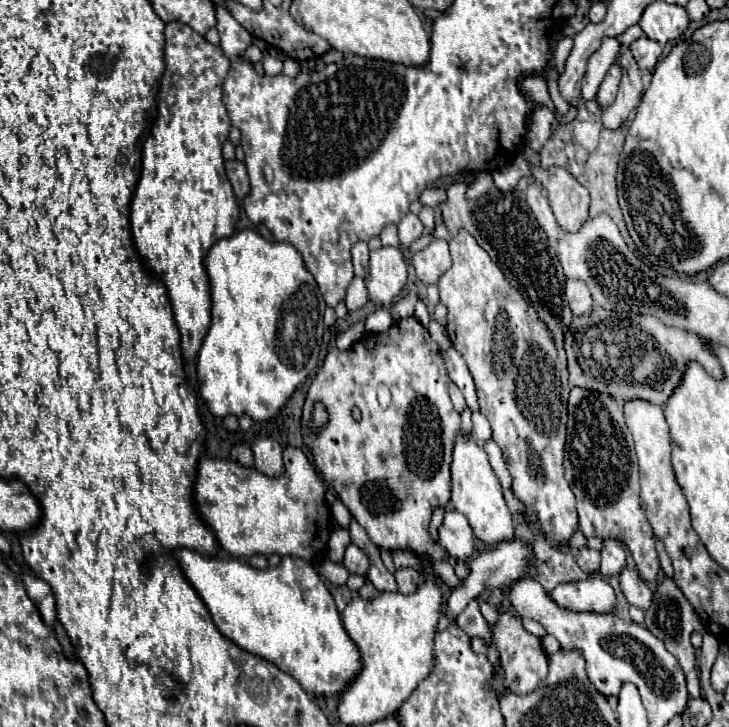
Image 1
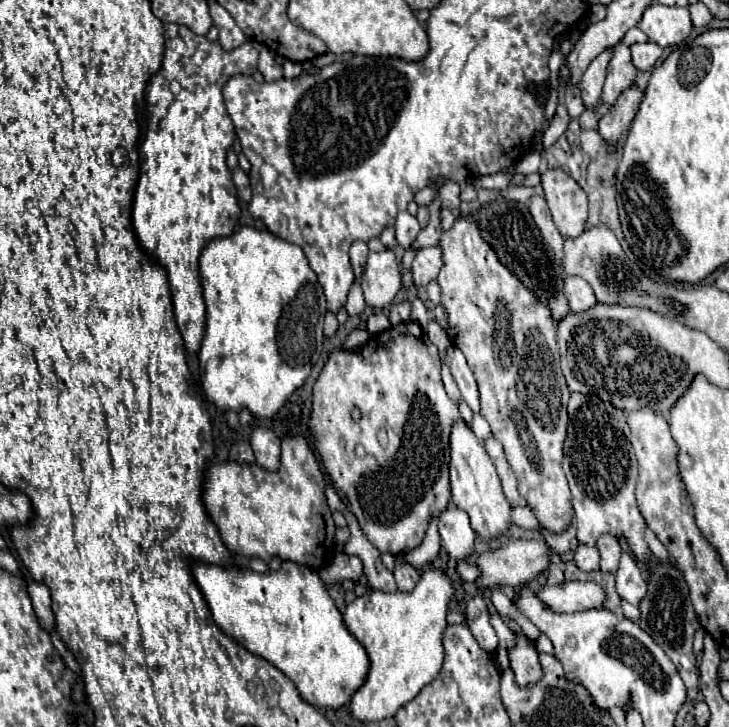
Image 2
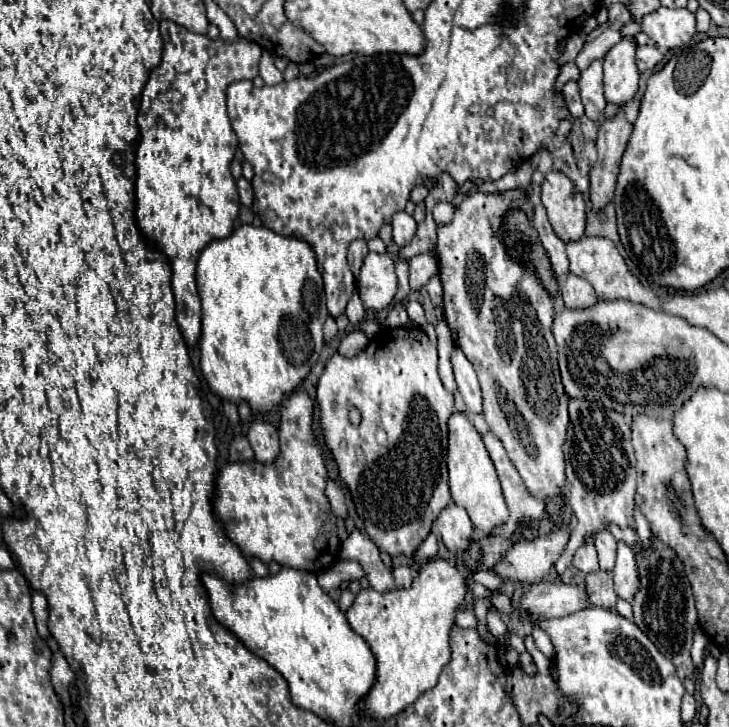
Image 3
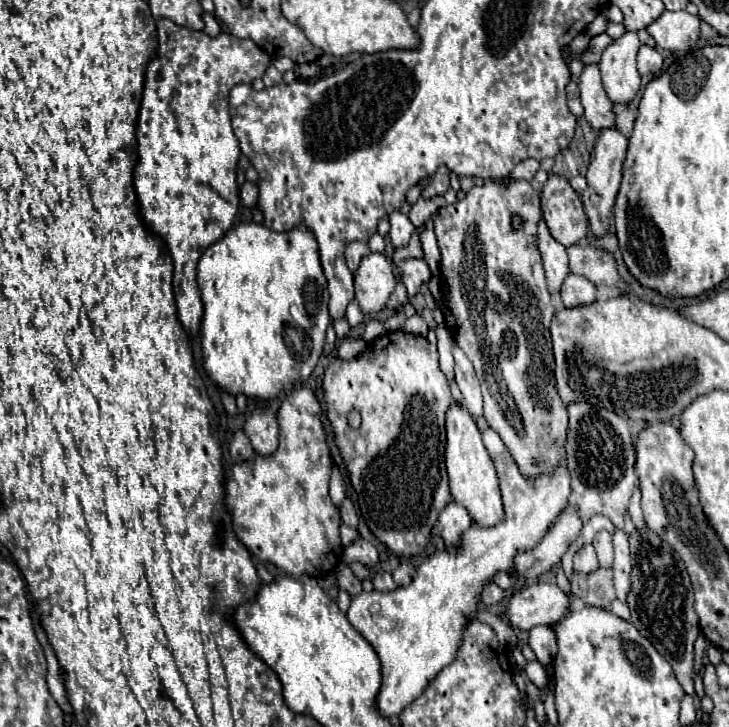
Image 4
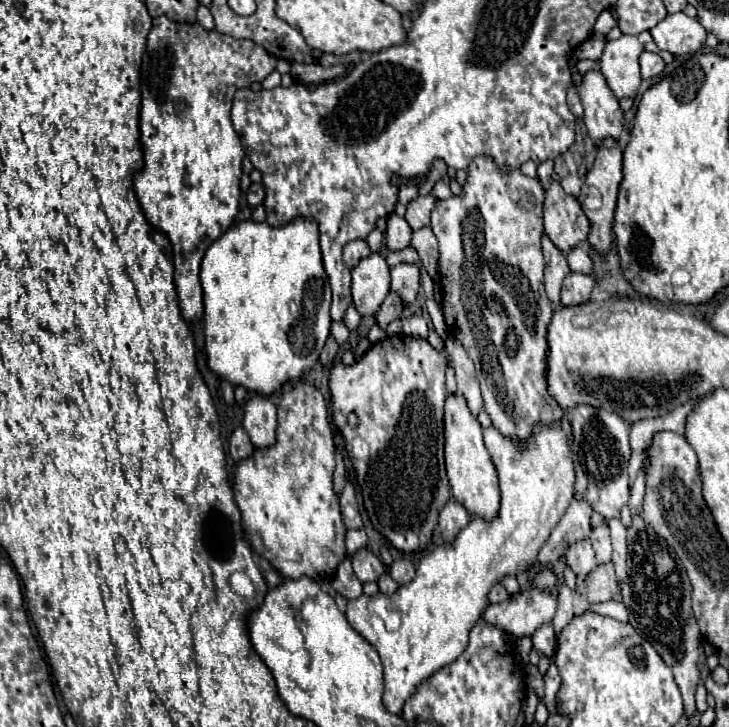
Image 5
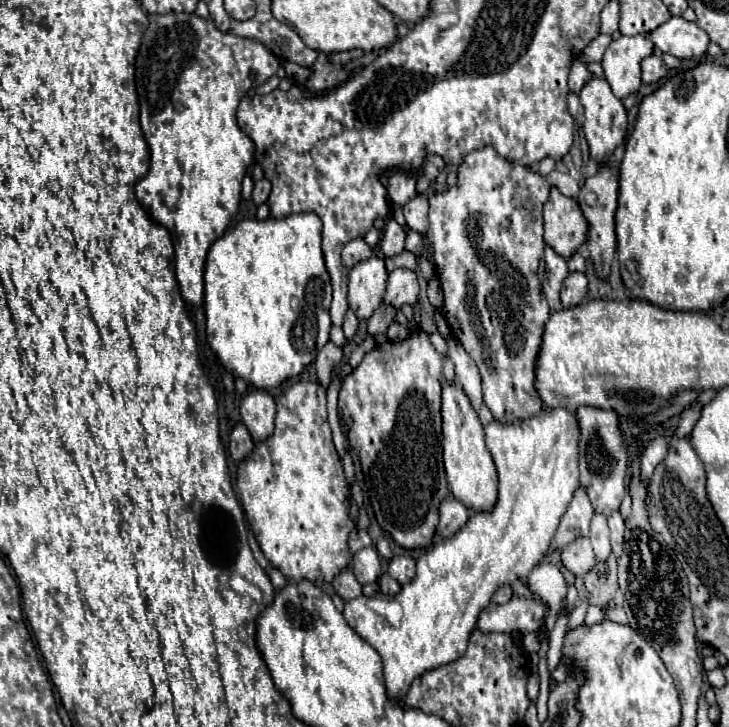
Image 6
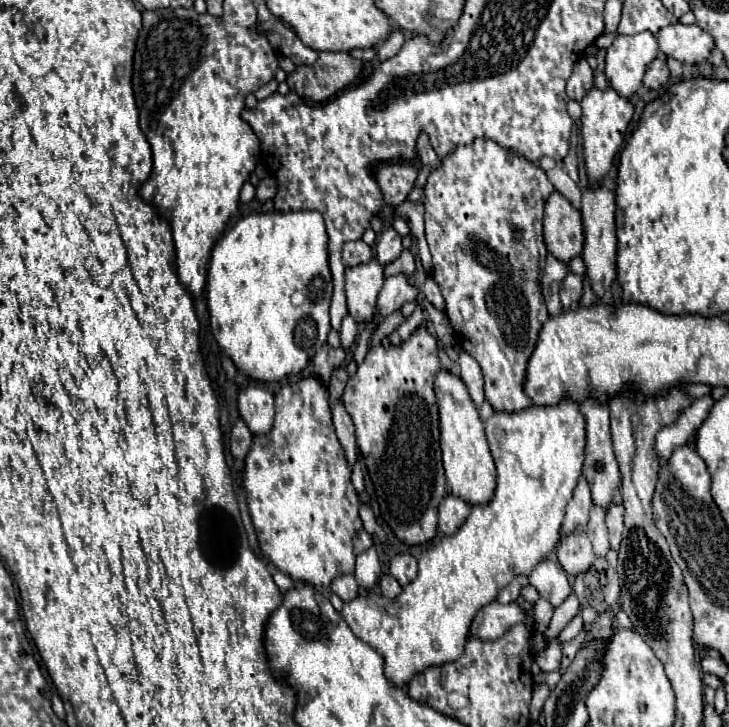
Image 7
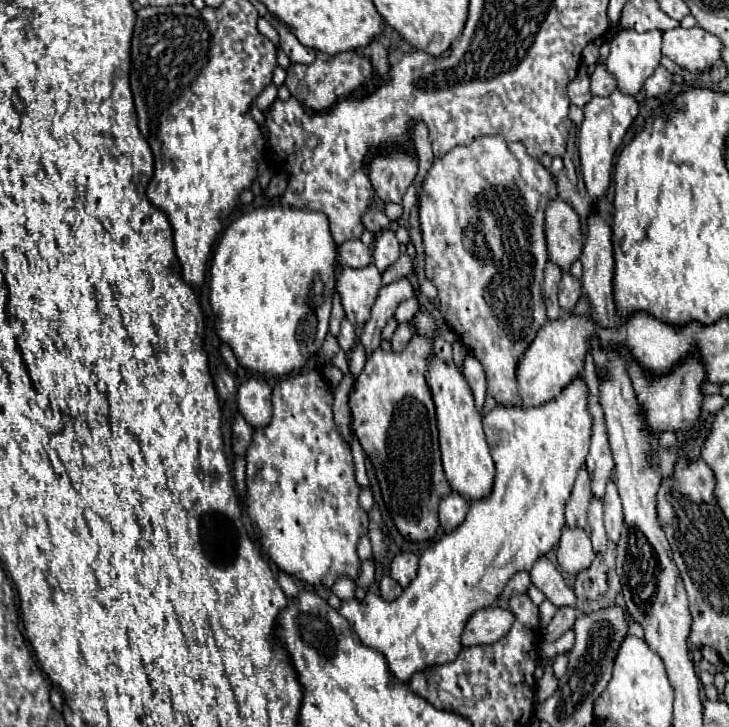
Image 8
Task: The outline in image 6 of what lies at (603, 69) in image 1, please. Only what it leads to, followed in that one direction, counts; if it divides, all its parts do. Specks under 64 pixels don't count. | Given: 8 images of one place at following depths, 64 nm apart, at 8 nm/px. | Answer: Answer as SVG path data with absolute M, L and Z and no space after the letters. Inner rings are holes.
M594 76L590 82L586 82L578 96L580 96L580 102L584 104L584 134L590 144L590 154L598 160L598 164L602 164L612 156L616 146L626 136L626 126L628 126L626 108L622 106L622 100L612 94L610 84L598 76Z

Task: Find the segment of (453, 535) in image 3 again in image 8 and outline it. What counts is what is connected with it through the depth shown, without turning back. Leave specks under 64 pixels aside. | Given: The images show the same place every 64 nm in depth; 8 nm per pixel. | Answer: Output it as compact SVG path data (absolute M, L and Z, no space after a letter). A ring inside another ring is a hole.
M452 492L442 498L438 516L440 516L440 528L444 532L452 532L456 526L464 522L464 516L468 512L468 500L462 498L458 492Z

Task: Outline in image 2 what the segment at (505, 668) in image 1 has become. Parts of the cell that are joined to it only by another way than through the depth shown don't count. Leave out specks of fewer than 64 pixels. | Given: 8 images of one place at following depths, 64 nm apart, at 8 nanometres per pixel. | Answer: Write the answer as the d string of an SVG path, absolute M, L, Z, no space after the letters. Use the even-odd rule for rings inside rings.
M516 632L516 646L508 648L510 668L514 672L516 684L520 688L526 688L542 678L542 666L538 658L538 650L530 642L530 638L522 632Z

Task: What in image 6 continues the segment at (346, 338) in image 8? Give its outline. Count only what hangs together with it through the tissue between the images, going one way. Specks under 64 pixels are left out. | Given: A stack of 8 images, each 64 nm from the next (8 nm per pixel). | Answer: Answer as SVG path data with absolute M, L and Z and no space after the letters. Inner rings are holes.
M352 310L346 312L346 318L344 318L342 328L344 328L346 338L352 338L352 336L354 336L354 332L356 332L356 328L358 328L358 318L356 318L356 314L354 314Z

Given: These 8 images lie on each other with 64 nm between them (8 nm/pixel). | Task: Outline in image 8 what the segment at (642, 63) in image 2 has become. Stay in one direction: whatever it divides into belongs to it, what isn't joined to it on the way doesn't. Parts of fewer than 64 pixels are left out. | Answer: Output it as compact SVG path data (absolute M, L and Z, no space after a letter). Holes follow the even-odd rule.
M662 64L654 70L654 74L644 82L646 96L662 96L672 86L672 72L668 72Z

